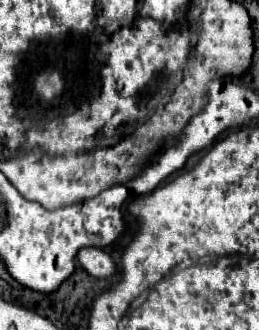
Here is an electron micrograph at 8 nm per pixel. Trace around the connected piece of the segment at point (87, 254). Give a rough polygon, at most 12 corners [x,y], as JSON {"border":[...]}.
{"border":[[99,247],[77,253],[81,267],[93,277],[115,273],[113,259]]}

